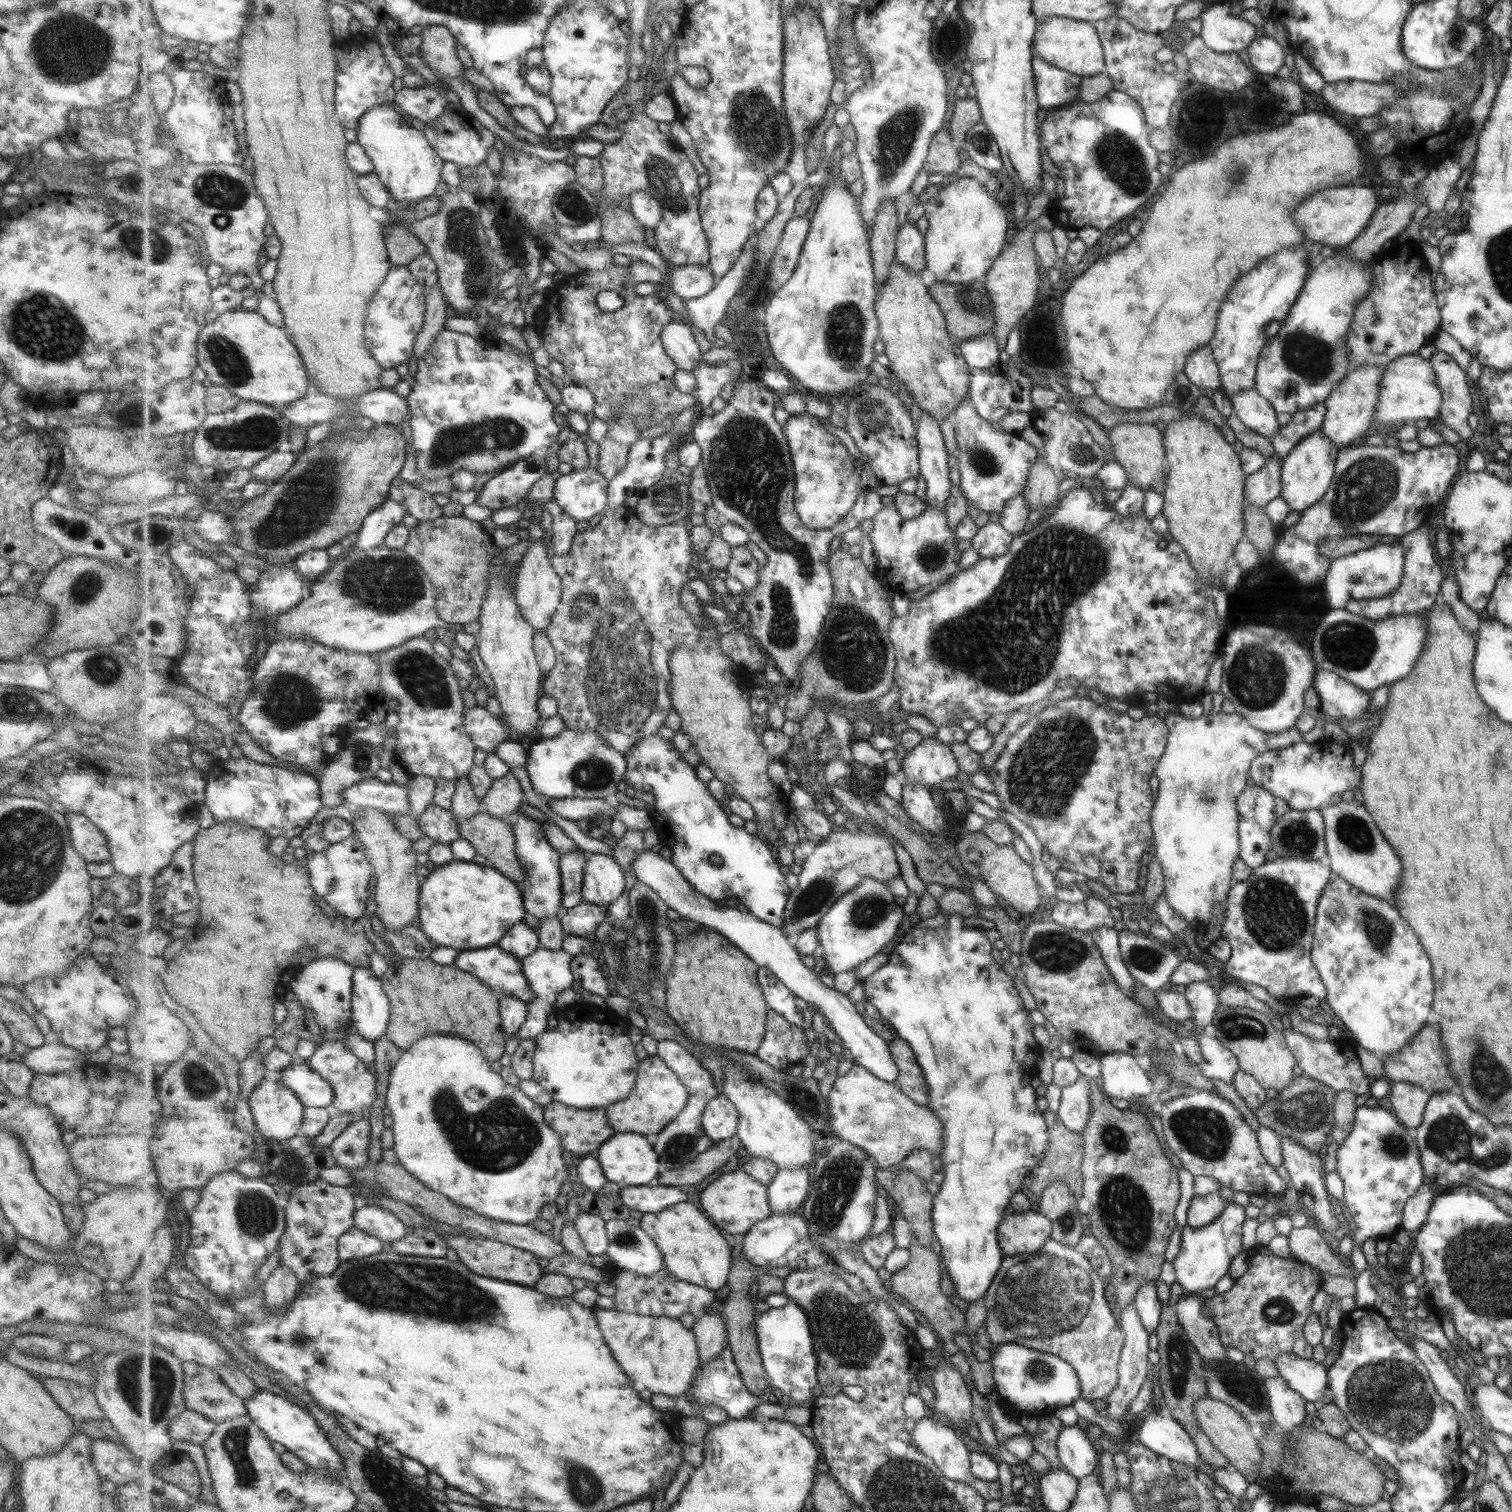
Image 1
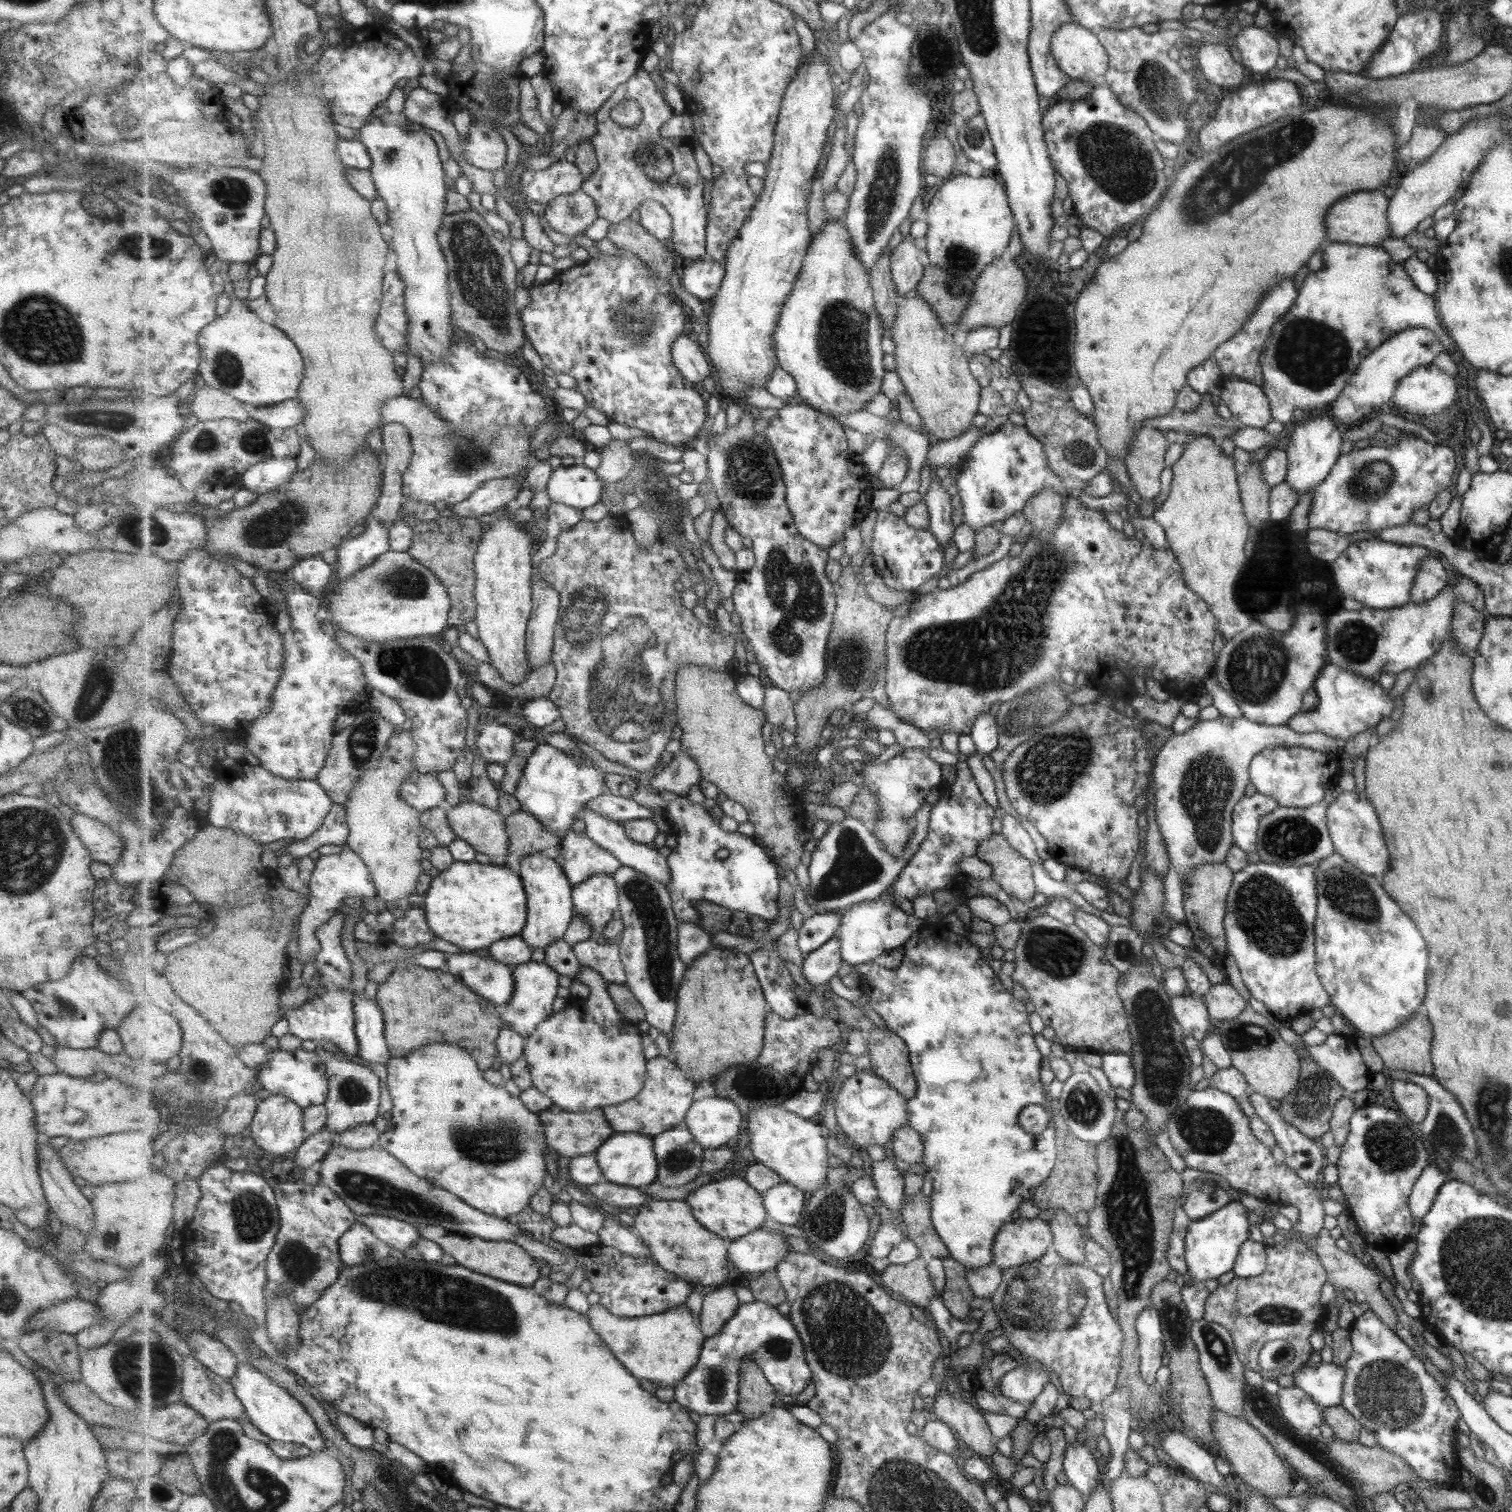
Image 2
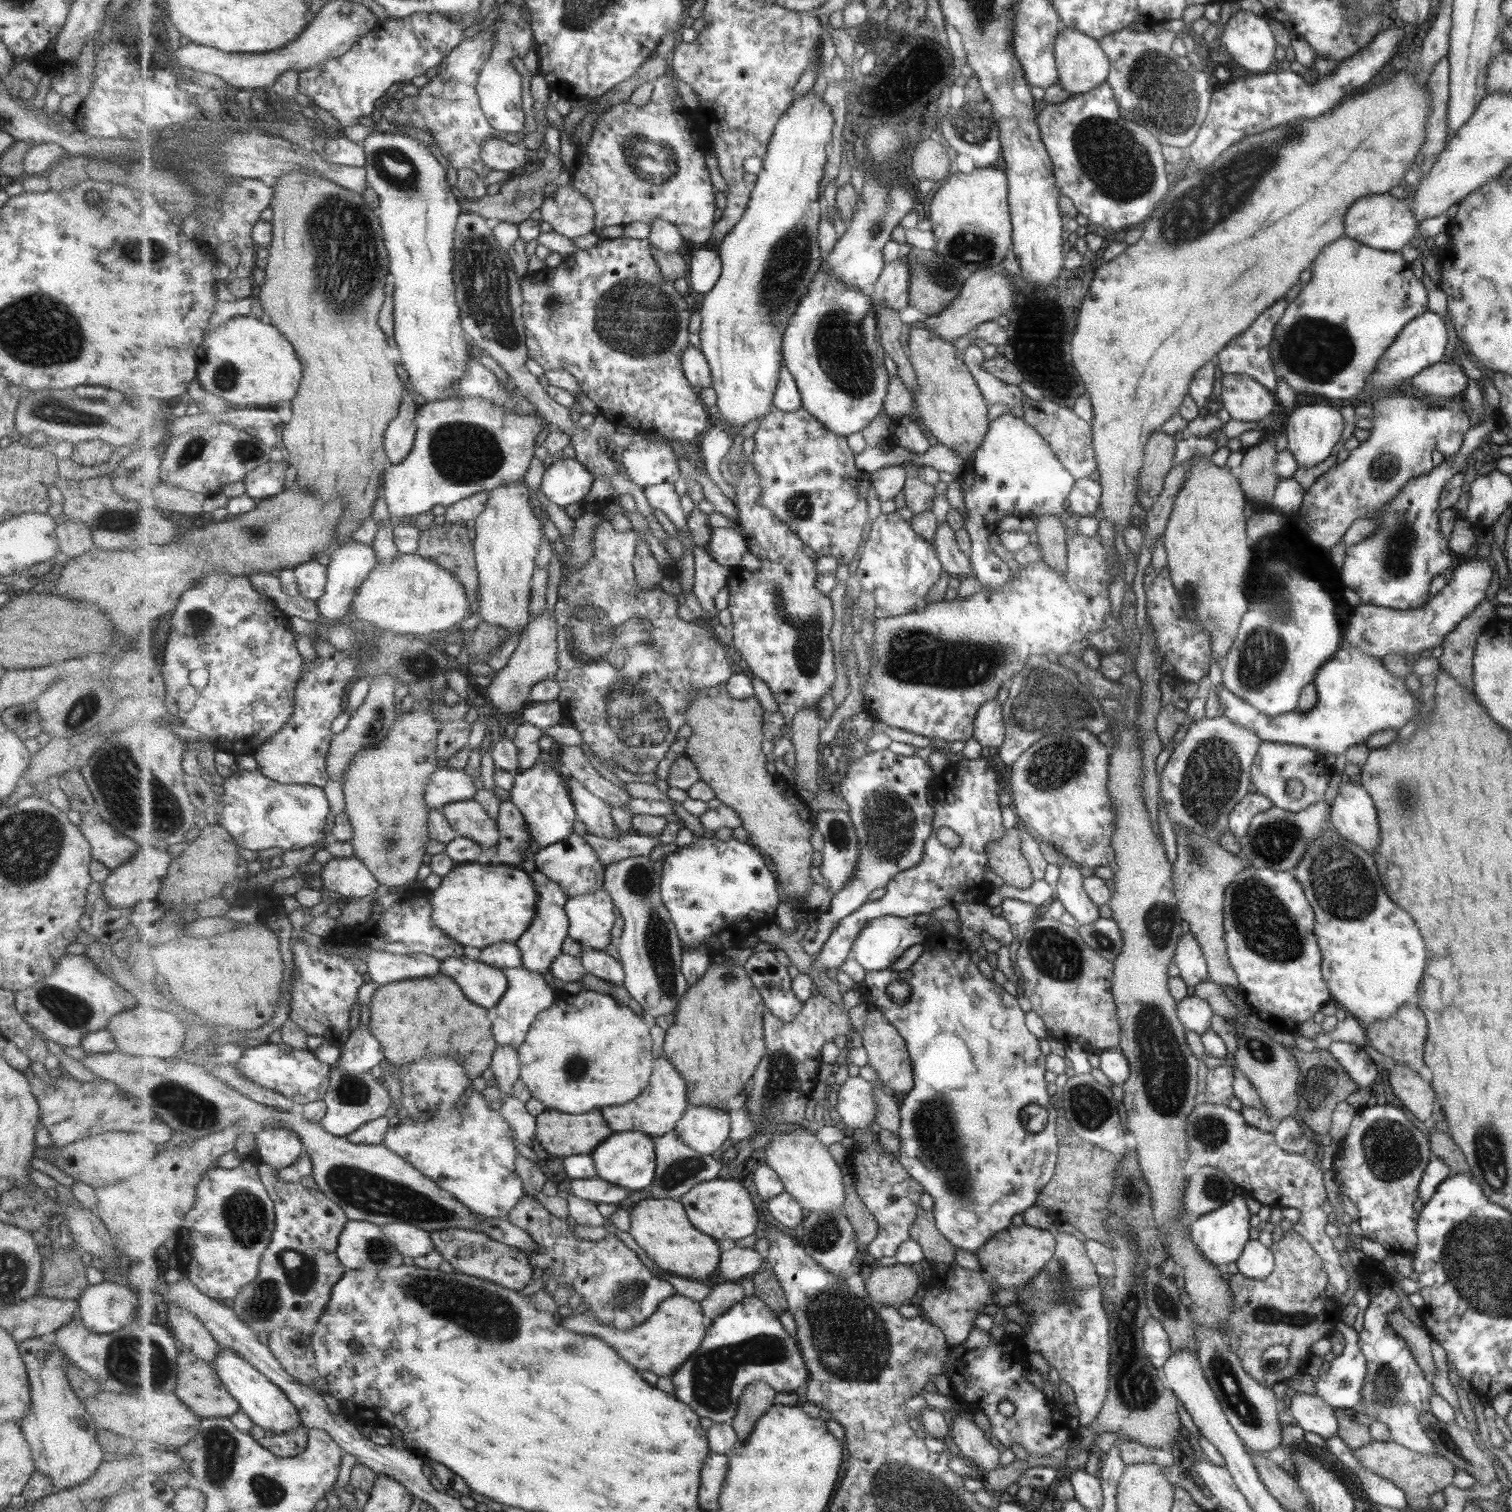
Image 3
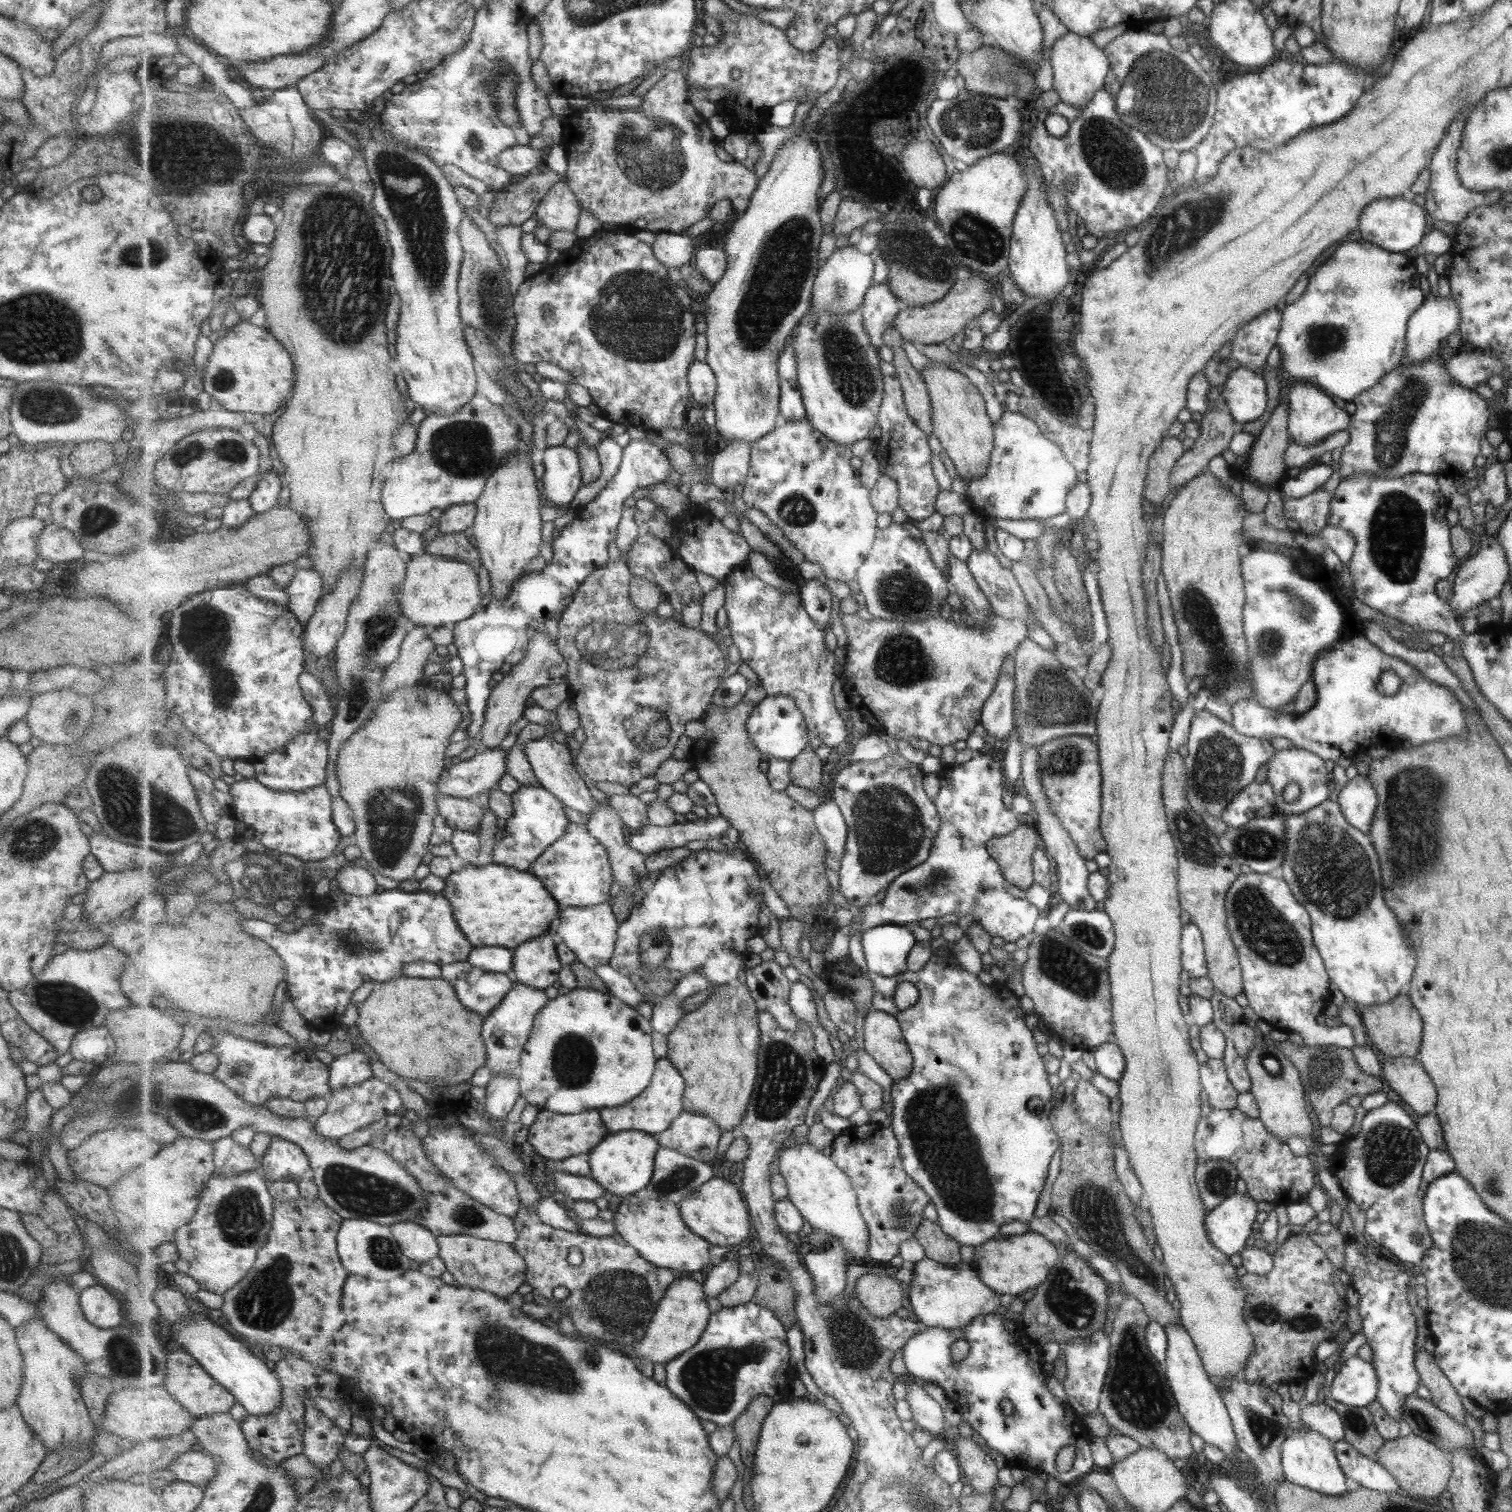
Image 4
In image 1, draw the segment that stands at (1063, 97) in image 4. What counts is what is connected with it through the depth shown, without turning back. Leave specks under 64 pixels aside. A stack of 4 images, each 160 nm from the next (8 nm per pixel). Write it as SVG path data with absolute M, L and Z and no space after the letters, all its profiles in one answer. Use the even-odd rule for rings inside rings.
M1045 17L1041 23L1037 21L1036 42L1034 42L1033 50L1049 64L1080 77L1106 72L1103 47L1100 43L1100 37L1096 33L1096 27L1091 22Z

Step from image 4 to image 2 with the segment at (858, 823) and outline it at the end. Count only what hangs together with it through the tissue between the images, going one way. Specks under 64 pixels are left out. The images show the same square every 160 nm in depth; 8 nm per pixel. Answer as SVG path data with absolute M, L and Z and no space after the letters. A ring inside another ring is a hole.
M907 749L887 761L871 759L863 764L864 784L874 794L880 808L880 819L871 828L885 851L901 858L909 844L907 820L917 814L927 794L941 782L941 764L933 761L926 749ZM825 912L805 918L798 934L798 946L808 954L820 949L826 942L836 936L842 925L842 912Z

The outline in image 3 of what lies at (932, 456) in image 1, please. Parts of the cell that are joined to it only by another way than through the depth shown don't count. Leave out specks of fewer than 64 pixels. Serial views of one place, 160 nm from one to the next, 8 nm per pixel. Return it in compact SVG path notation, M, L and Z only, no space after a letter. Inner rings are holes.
M945 522L938 527L934 545L948 576L955 576L960 581L963 580L971 570L968 555L958 549L954 539L954 532Z

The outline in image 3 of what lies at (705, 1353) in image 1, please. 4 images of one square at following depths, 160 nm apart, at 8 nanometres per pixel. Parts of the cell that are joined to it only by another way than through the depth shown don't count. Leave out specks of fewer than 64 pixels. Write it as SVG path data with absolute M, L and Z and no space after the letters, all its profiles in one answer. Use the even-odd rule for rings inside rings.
M725 1281L719 1283L712 1288L711 1293L701 1301L703 1306L703 1314L709 1323L714 1322L717 1318L726 1314L731 1310L733 1306L736 1306L740 1302L745 1300L745 1290L743 1286L739 1285L739 1282Z

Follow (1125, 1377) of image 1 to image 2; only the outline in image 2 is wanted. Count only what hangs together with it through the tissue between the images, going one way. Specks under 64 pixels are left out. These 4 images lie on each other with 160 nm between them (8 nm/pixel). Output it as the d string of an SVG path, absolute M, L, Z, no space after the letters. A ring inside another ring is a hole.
M1115 1386L1113 1393L1104 1398L1098 1407L1101 1421L1104 1422L1102 1435L1109 1443L1111 1456L1107 1459L1100 1481L1106 1492L1110 1492L1110 1482L1124 1474L1124 1455L1130 1450L1128 1444L1129 1432L1134 1426L1131 1413L1128 1412L1127 1389Z

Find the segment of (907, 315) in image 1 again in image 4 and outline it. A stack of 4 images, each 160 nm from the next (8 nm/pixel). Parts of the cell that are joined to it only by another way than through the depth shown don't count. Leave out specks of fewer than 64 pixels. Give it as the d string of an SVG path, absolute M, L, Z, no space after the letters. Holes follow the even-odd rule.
M931 361L922 372L933 405L933 432L941 442L959 478L966 482L976 480L988 472L990 453L994 445L991 421L985 414L983 398L977 388L959 372L945 363Z

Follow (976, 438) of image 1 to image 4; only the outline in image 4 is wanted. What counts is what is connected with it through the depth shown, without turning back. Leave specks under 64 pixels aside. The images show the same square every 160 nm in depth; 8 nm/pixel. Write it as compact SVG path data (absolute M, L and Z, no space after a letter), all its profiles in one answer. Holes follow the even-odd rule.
M1003 410L993 425L994 445L988 472L966 482L971 514L984 519L1045 520L1065 510L1066 495L1075 486L1075 469L1060 448L1042 436L1041 429L1021 414ZM973 548L964 563L989 602L992 614L1001 618L1028 616L1027 601L1013 573L1001 567L987 549Z

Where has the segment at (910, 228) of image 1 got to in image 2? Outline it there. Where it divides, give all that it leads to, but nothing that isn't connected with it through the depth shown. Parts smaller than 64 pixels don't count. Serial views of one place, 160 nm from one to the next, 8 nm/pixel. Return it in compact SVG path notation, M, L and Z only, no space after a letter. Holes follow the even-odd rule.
M909 236L905 237L891 255L893 280L902 298L916 292L925 270L919 262L919 250L910 239Z

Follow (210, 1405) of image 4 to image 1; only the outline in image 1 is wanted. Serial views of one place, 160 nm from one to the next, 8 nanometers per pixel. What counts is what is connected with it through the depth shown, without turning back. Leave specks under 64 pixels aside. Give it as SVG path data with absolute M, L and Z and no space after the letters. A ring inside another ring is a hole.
M184 1362L184 1397L188 1408L221 1424L248 1414L246 1401L234 1394L216 1371L198 1362Z

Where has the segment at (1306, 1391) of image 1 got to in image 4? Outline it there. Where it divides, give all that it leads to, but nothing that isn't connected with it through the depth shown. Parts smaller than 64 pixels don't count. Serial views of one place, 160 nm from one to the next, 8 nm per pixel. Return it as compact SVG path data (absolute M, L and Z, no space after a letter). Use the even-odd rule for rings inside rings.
M1357 1355L1341 1362L1327 1397L1347 1406L1367 1407L1377 1395L1377 1374L1373 1367Z

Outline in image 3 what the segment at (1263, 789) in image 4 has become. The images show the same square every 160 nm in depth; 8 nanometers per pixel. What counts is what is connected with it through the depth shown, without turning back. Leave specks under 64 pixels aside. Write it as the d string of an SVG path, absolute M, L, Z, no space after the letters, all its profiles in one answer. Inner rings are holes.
M1254 793L1246 794L1229 813L1229 832L1233 834L1237 839L1241 838L1249 821L1260 812L1265 812L1268 808L1272 807L1272 801L1265 795Z

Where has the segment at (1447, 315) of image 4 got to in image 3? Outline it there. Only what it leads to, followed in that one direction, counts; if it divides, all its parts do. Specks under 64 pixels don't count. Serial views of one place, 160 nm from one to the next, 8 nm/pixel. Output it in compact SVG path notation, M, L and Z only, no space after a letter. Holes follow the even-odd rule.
M1431 311L1421 313L1419 317L1412 318L1407 325L1401 329L1392 346L1381 355L1377 362L1373 375L1367 379L1363 395L1367 392L1371 396L1377 396L1389 392L1389 388L1397 388L1406 378L1413 378L1421 370L1430 365L1439 363L1443 358L1443 351L1447 344L1447 330L1441 320L1441 316Z

